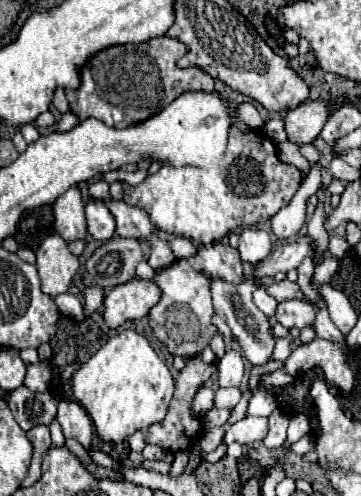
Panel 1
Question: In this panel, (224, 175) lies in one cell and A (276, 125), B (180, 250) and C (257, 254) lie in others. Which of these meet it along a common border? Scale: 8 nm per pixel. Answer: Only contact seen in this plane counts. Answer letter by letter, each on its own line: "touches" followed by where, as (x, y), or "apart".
A: touches (268, 137)
B: touches (184, 237)
C: touches (248, 226)

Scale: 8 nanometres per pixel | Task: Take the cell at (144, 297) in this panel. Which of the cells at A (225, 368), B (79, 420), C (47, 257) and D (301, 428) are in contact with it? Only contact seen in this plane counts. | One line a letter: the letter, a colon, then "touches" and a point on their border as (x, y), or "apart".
A: apart
B: apart
C: apart
D: apart

